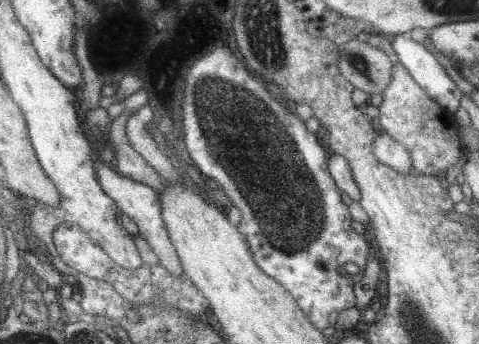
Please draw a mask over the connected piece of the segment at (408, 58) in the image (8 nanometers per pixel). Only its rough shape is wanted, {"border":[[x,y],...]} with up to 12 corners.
{"border":[[389,38],[415,82],[455,114],[462,92],[423,42]]}

